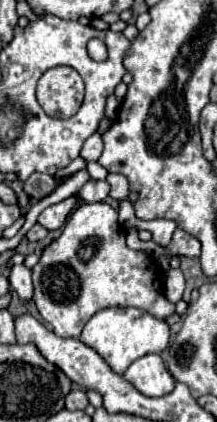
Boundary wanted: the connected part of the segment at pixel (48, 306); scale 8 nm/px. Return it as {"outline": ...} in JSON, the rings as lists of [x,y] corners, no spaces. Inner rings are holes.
{"outline":[[[106,202],[82,204],[32,268],[36,308],[52,324],[54,332],[64,338],[80,338],[84,324],[98,310],[110,306],[134,306],[156,318],[168,318],[174,304],[164,296],[154,264],[148,254],[126,246],[126,230],[118,224],[118,212],[112,206]]]}

